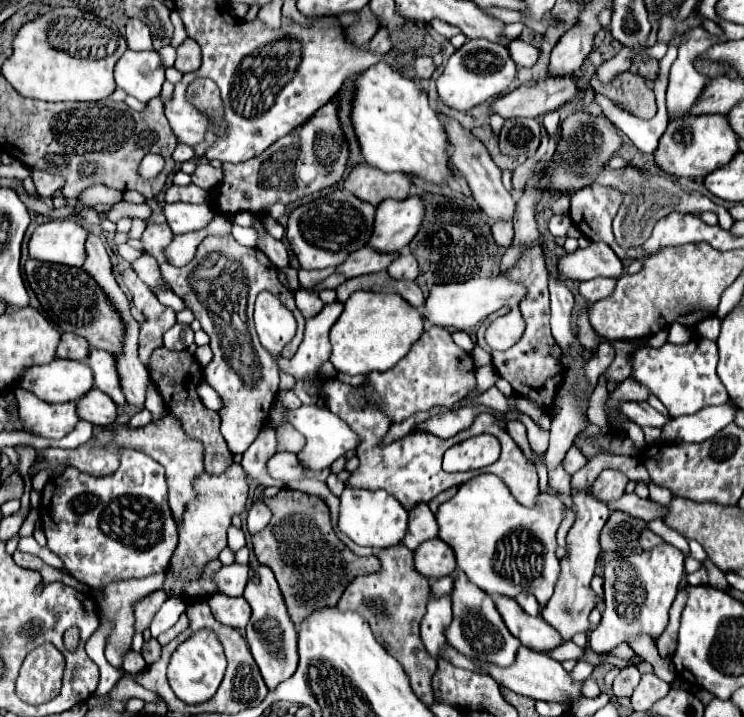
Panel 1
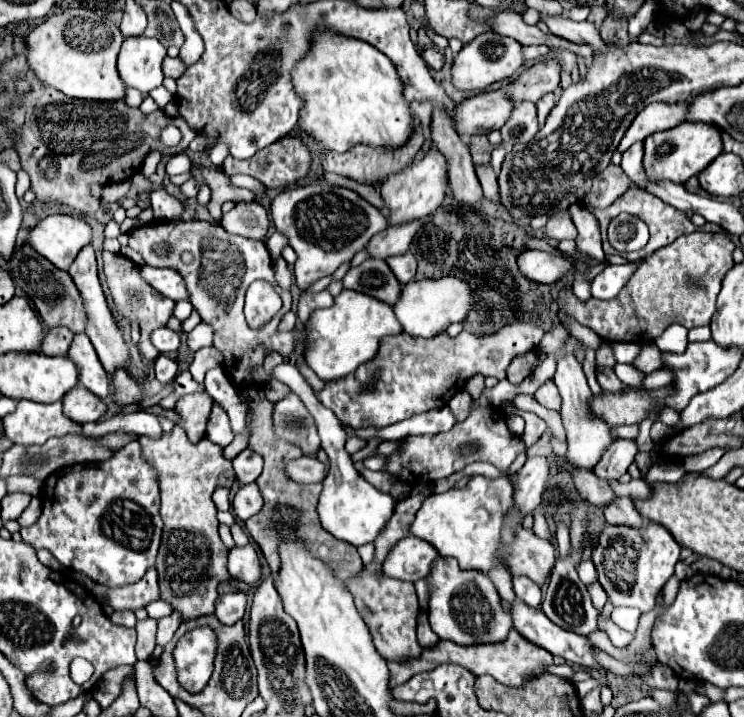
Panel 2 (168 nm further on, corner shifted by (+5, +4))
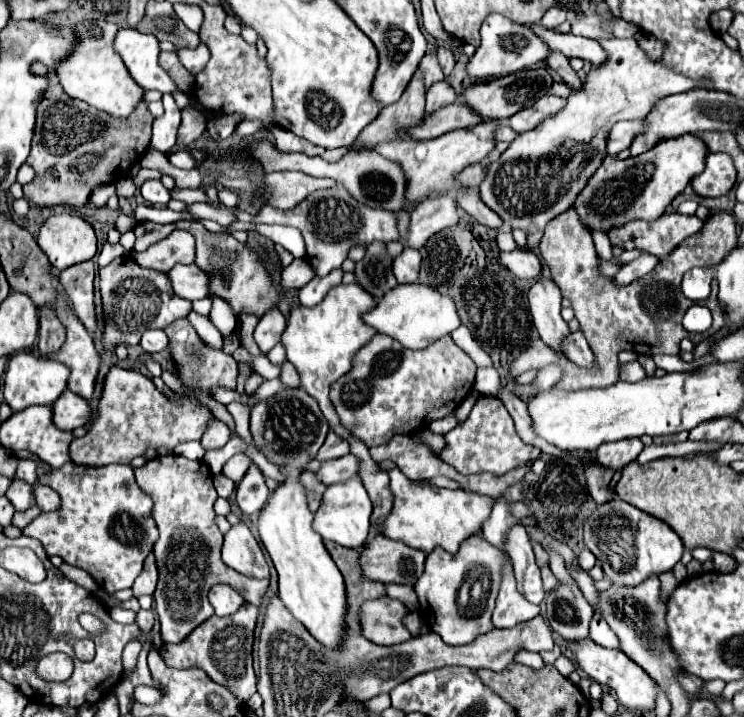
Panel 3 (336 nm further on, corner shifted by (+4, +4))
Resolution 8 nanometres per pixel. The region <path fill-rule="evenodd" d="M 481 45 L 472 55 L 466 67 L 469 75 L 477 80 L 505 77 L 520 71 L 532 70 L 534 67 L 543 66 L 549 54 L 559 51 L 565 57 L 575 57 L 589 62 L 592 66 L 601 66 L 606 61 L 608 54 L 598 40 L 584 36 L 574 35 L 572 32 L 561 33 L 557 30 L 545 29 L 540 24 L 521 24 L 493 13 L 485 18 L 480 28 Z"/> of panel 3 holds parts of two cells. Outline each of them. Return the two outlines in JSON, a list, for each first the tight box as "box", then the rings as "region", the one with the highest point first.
[{"box":[466,14,551,81],"region":[[[501,14],[488,15],[481,24],[480,35],[481,45],[477,47],[477,51],[472,55],[466,67],[469,75],[476,77],[479,81],[505,77],[543,66],[551,53],[551,48],[534,33],[532,25],[517,23]]]},{"box":[532,24,608,66],"region":[[[532,24],[532,29],[551,48],[551,52],[559,51],[565,57],[579,58],[592,66],[601,66],[608,57],[596,39],[545,29],[540,24]]]}]

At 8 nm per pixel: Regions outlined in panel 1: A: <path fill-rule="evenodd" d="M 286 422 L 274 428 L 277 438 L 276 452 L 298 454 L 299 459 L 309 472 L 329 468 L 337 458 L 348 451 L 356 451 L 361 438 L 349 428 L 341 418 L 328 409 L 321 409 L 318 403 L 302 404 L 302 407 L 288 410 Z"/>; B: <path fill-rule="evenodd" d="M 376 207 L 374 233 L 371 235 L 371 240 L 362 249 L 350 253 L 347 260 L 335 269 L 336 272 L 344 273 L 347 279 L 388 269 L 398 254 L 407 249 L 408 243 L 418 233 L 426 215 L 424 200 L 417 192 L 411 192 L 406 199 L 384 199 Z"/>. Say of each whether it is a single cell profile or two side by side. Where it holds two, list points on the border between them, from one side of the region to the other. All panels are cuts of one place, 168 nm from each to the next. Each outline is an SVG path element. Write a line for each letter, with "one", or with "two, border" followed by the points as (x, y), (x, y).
A: two, border (286, 422), (305, 439), (303, 448), (297, 453)
B: two, border (367, 244), (381, 252), (395, 252), (397, 254)

